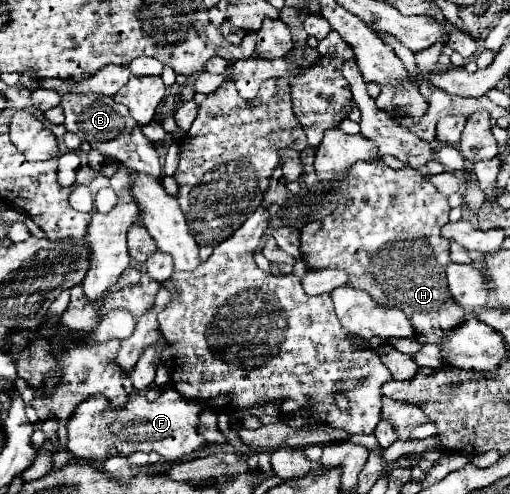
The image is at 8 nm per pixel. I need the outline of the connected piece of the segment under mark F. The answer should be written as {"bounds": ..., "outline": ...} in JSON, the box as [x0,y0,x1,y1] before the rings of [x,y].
{"bounds":[66,388,206,464],"outline":[[[166,388],[154,402],[148,402],[142,394],[130,394],[124,406],[114,406],[108,398],[94,396],[80,402],[66,422],[66,448],[76,458],[92,464],[102,464],[110,456],[110,450],[116,450],[120,456],[130,456],[132,452],[158,452],[170,464],[180,462],[186,454],[192,454],[206,444],[196,430],[200,412],[200,402],[192,402],[172,388]]]}

